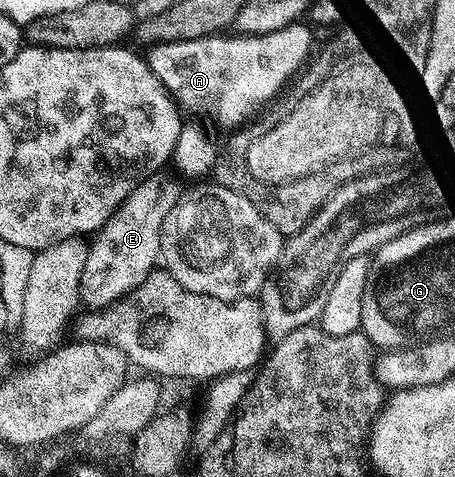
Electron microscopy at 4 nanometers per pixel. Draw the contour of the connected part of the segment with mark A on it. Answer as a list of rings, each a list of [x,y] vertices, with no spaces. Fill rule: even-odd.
[[[287,24],[282,26],[282,30],[261,36],[217,34],[186,42],[154,44],[149,51],[152,53],[147,53],[146,59],[152,73],[162,82],[177,105],[185,109],[202,108],[206,112],[212,110],[217,122],[227,130],[232,130],[243,125],[243,120],[255,108],[268,99],[271,101],[271,96],[288,78],[292,75],[295,77],[305,65],[310,56],[308,51],[312,48],[313,31],[305,24]]]

